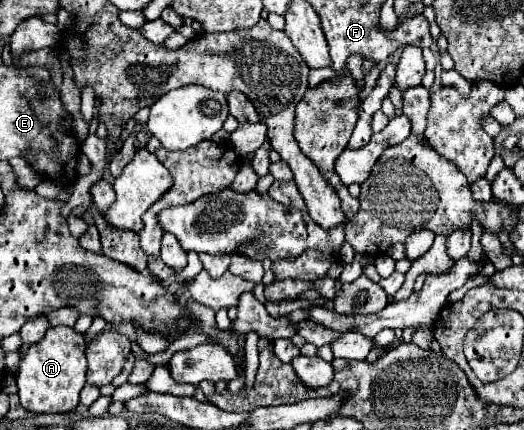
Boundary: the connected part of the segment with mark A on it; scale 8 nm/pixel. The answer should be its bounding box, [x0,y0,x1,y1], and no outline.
[16,326,86,414]

